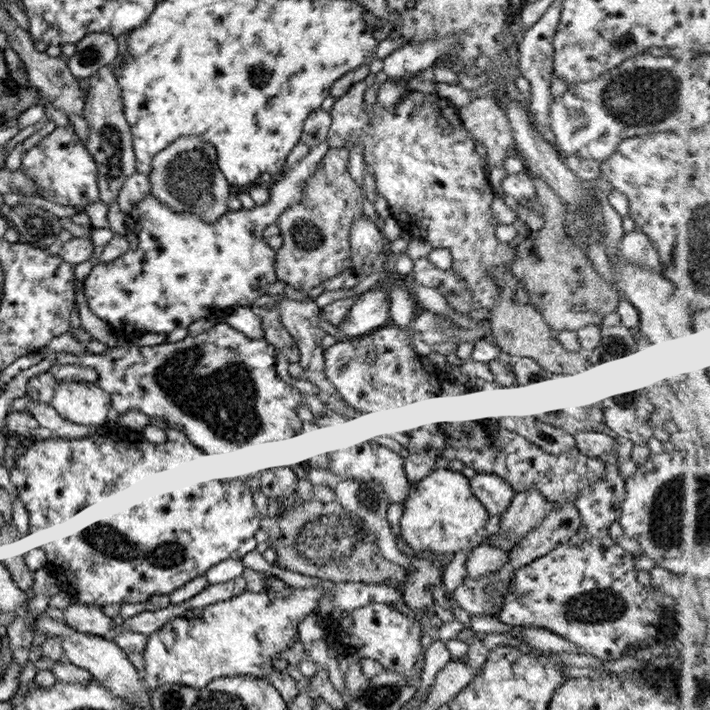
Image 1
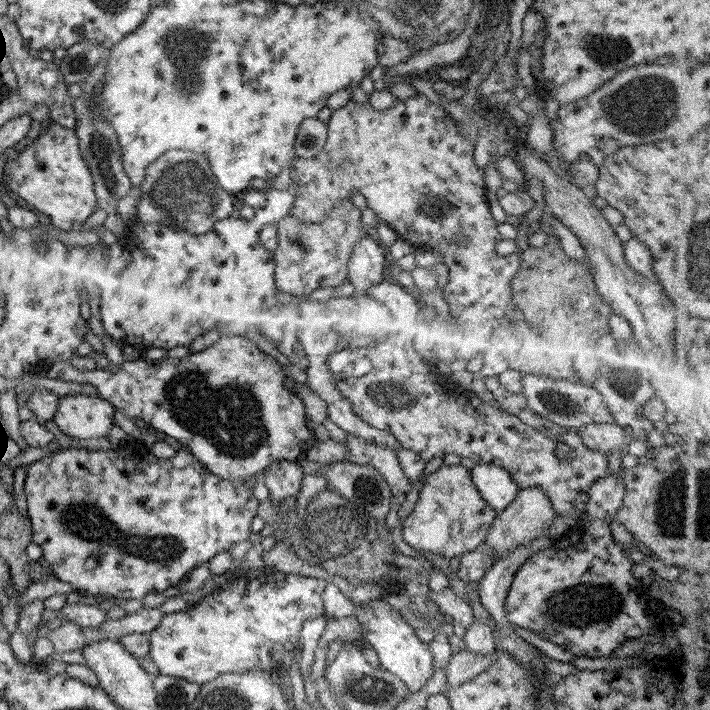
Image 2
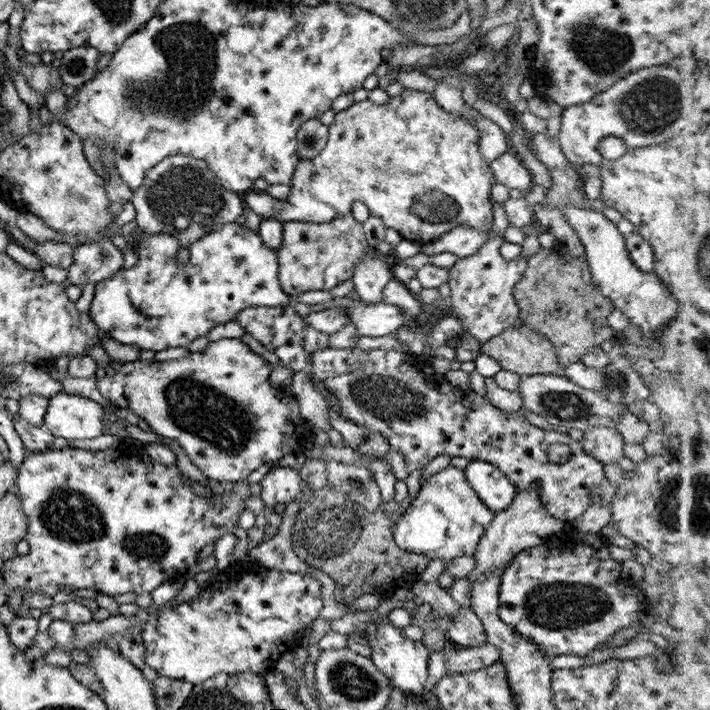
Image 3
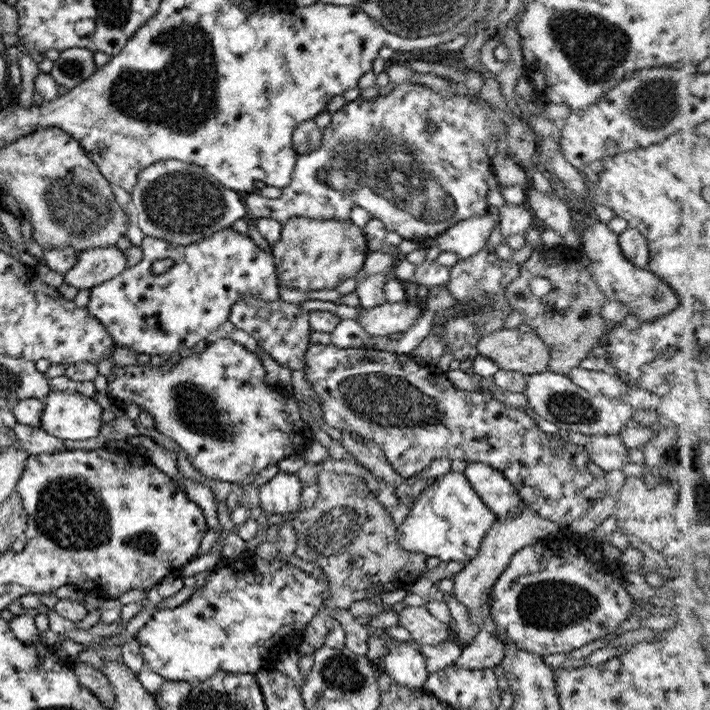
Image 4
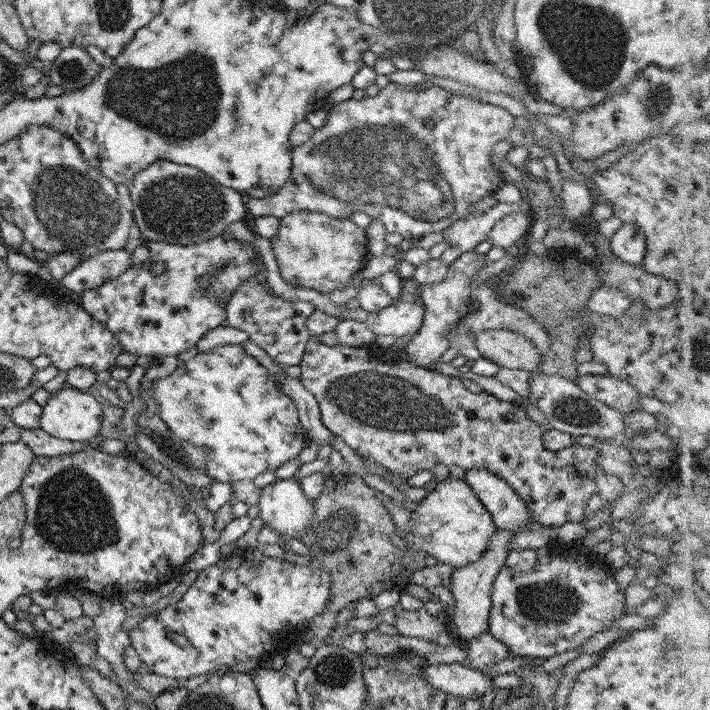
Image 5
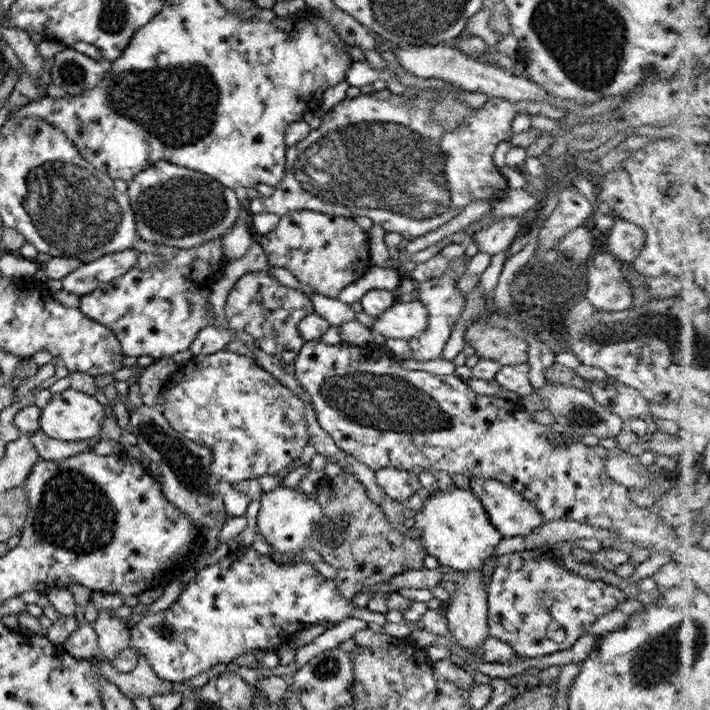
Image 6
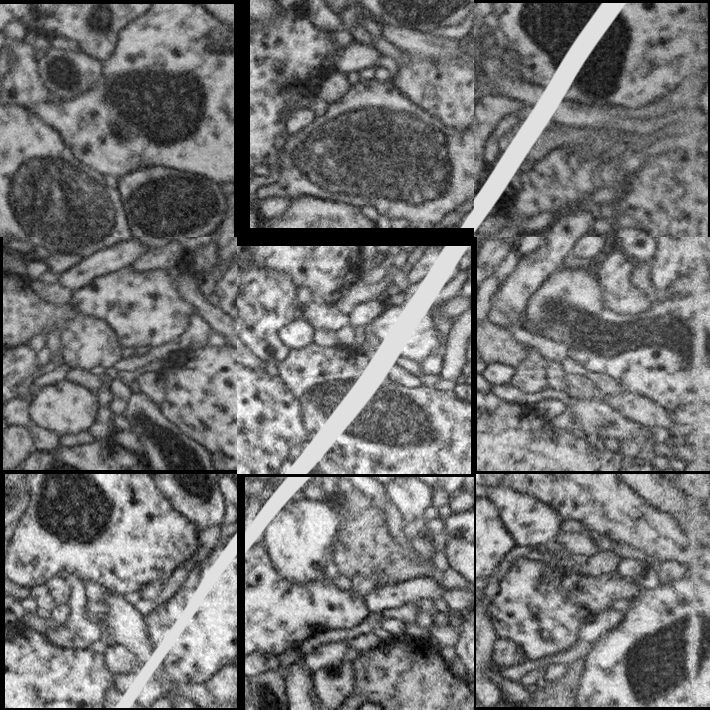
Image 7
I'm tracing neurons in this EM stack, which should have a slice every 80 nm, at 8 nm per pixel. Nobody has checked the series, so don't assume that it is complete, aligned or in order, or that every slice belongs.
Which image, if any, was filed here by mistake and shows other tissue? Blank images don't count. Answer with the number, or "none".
none

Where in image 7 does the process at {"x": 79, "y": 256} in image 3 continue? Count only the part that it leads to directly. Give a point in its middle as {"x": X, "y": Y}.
{"x": 105, "y": 261}

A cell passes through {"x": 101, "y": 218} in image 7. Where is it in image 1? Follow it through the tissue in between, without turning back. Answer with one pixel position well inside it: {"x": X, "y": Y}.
{"x": 65, "y": 173}

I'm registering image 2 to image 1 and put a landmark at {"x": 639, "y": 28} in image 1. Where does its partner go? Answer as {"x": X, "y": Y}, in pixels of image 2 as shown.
{"x": 637, "y": 36}

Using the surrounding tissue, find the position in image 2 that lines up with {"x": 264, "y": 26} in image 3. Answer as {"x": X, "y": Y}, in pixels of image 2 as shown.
{"x": 259, "y": 25}

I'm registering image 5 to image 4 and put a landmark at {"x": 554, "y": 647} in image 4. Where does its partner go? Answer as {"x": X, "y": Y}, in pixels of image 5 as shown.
{"x": 554, "y": 647}

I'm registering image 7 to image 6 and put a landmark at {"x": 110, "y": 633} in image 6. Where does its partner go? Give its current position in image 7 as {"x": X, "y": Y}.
{"x": 110, "y": 627}

